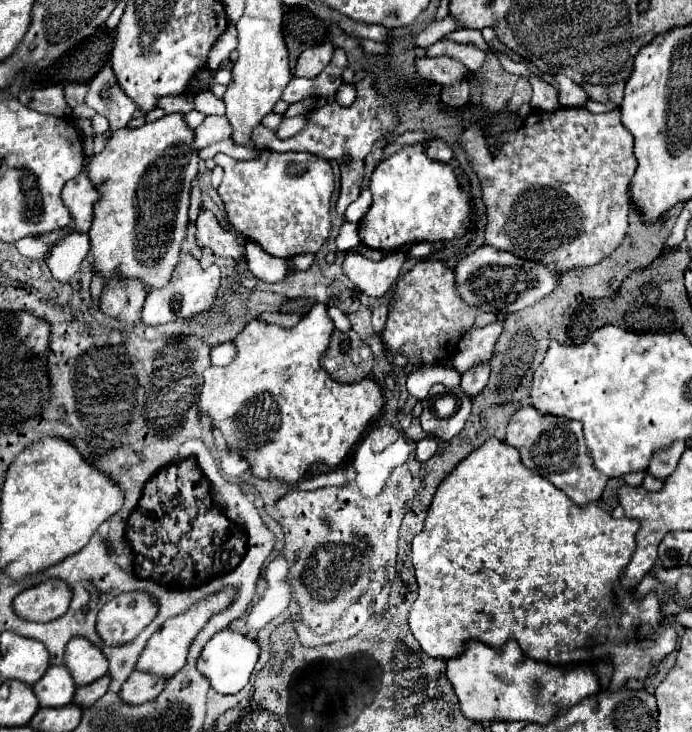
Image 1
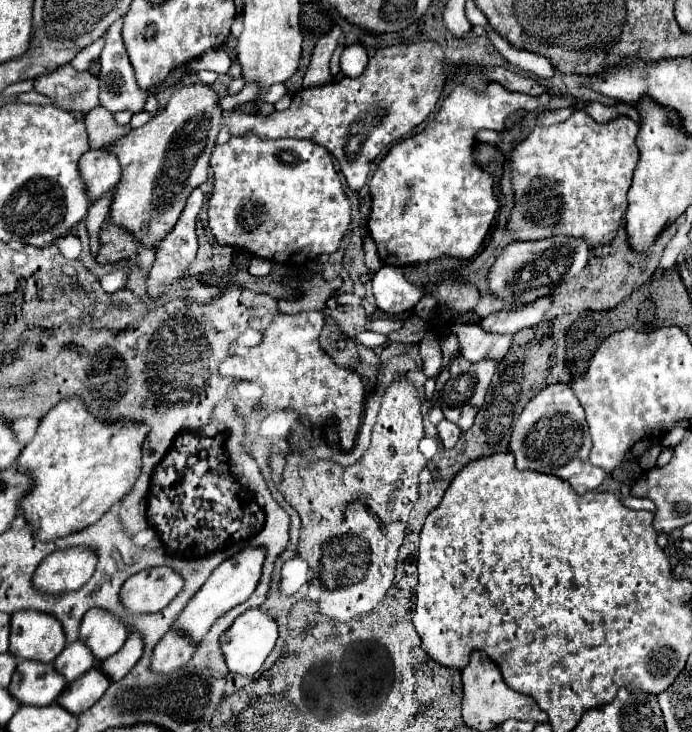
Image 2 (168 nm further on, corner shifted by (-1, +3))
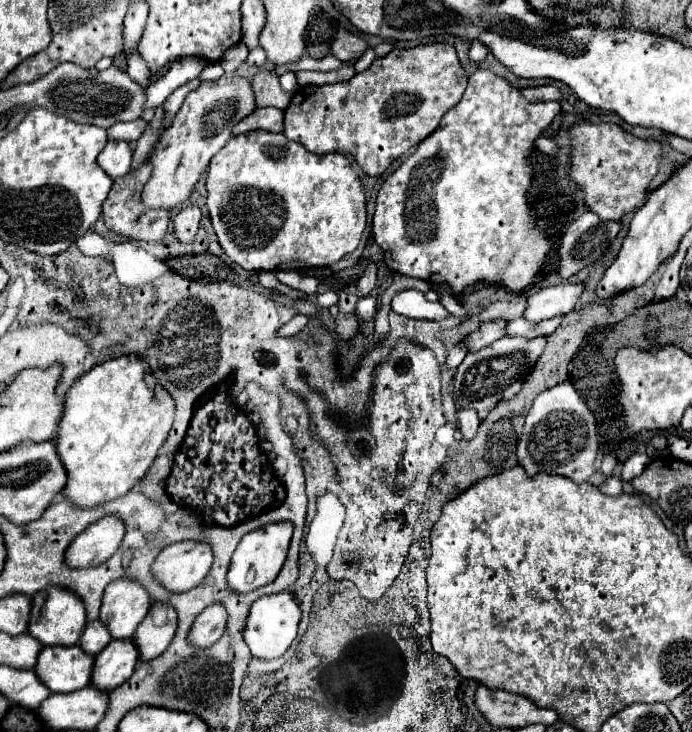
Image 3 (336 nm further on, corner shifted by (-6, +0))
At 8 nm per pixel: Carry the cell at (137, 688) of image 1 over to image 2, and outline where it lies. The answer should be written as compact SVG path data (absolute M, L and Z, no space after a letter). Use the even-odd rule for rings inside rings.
M171 629L153 651L153 671L171 673L183 667L193 653L197 651L197 643L189 639L185 633Z

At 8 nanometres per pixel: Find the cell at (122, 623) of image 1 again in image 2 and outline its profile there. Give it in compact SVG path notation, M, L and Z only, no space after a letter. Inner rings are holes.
M151 567L125 581L121 601L133 613L153 613L165 609L181 589L183 577L173 567Z

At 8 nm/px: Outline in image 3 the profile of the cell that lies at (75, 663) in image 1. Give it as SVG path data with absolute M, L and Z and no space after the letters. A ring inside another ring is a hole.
M116 580L104 590L98 620L108 624L112 640L128 640L148 614L150 606L150 596L138 582Z

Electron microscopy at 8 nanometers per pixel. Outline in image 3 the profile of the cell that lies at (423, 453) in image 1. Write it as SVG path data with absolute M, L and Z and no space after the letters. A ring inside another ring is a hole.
M458 410L456 414L456 426L462 434L464 440L472 440L476 430L478 430L478 424L480 424L480 418L476 416L476 412L472 410Z

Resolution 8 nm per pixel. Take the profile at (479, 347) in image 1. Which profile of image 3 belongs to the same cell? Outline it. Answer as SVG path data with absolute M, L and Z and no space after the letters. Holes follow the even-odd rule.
M564 282L564 284L558 284L558 286L542 288L536 294L528 296L526 310L524 310L522 318L528 320L528 322L540 322L540 320L546 320L546 318L566 314L578 302L582 290L584 290L584 286L580 282L578 284Z

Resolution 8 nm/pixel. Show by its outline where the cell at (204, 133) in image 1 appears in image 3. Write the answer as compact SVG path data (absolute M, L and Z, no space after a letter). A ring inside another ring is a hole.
M430 42L408 50L394 48L388 56L376 58L368 70L356 74L344 84L300 88L286 108L284 136L288 140L304 144L314 154L350 154L366 176L380 176L394 160L398 160L402 154L406 154L436 130L444 112L460 102L466 90L466 82L466 74L452 44Z

